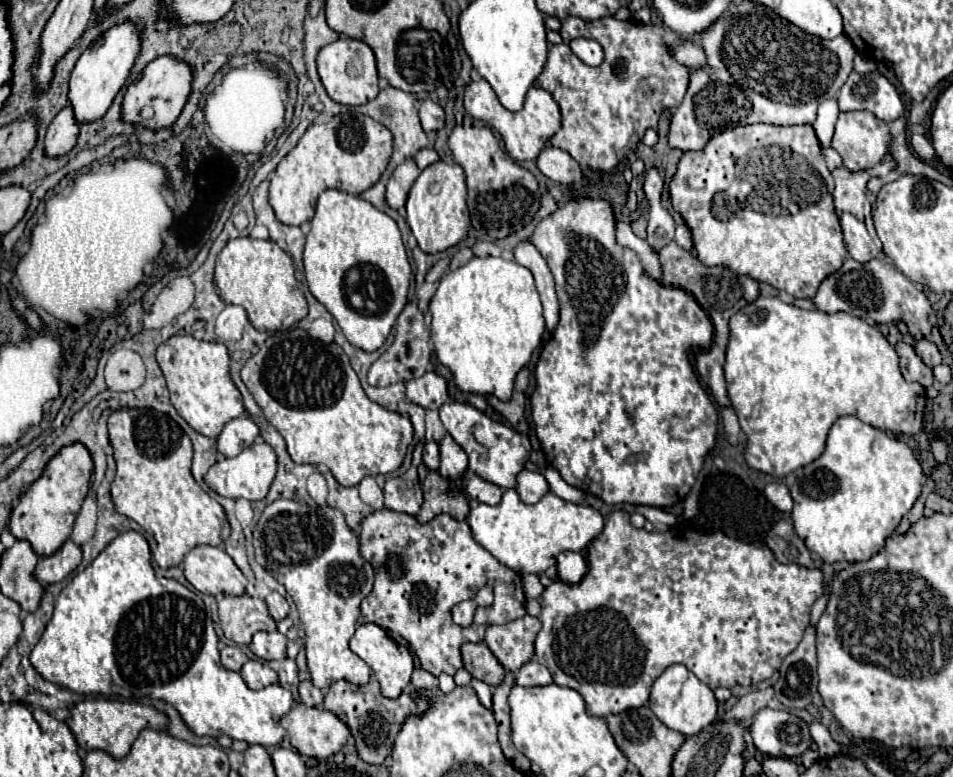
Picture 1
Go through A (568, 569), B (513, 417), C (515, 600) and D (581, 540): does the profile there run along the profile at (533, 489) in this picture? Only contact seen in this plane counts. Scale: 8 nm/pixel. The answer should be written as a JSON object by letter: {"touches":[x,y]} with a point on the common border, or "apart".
{"A":"apart","B":"apart","C":"apart","D":{"touches":[525,502]}}

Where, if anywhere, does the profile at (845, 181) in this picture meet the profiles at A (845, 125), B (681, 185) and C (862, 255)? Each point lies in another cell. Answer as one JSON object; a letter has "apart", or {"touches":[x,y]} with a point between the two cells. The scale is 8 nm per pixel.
{"A":{"touches":[861,170]},"B":{"touches":[832,194]},"C":{"touches":[851,214]}}

